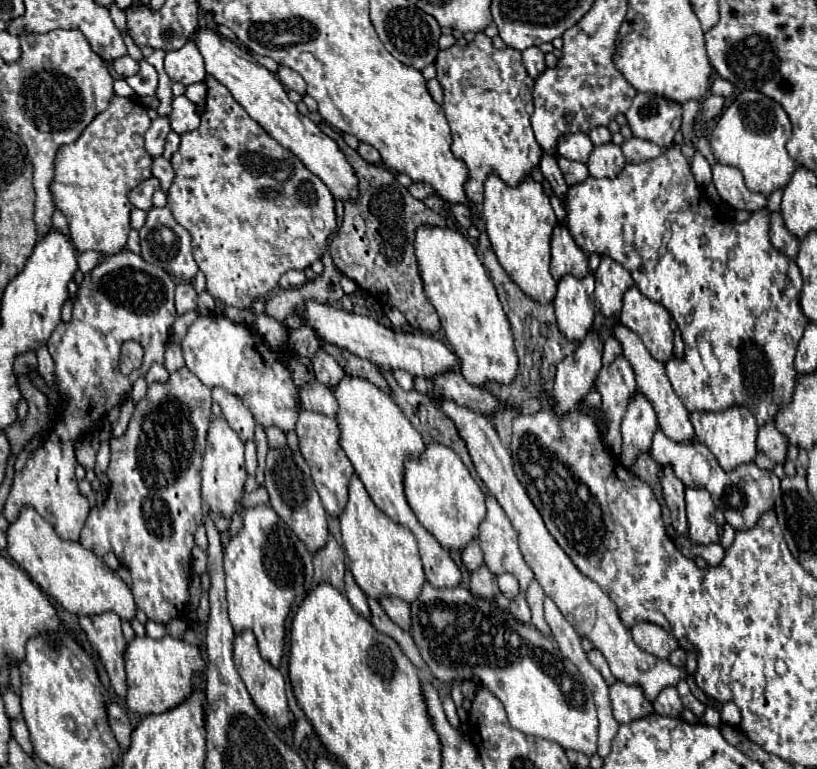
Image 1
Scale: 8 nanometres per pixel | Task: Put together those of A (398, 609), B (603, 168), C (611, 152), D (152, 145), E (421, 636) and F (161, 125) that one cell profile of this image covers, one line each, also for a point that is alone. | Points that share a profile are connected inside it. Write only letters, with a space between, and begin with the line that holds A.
A
B C
D F
E

